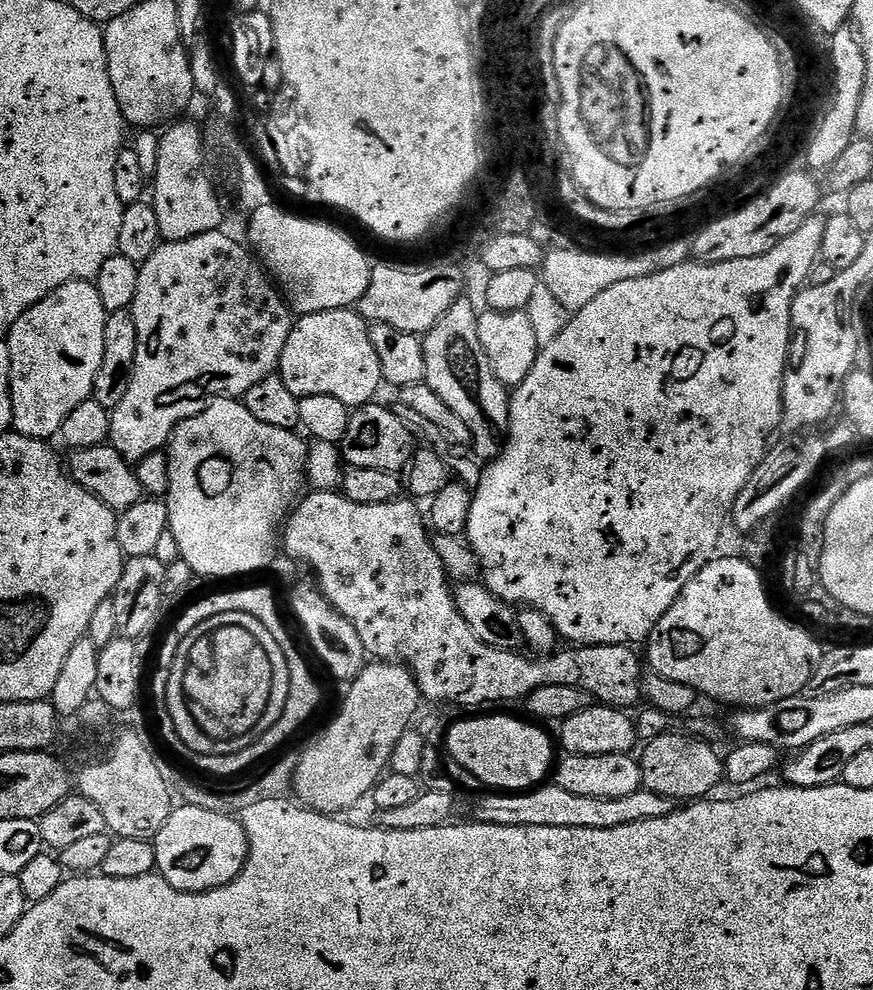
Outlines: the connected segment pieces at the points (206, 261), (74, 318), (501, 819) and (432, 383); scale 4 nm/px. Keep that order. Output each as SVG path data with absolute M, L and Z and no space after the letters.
M217 230L182 242L161 242L140 265L138 294L134 294L130 309L138 334L138 350L126 398L111 409L108 431L110 447L128 461L161 451L183 420L202 414L214 400L242 398L250 386L279 369L294 316L261 261L245 248L224 230Z
M75 280L74 282L66 282L62 286L58 286L58 290L54 290L46 298L42 298L42 302L38 302L34 306L30 306L30 310L26 310L26 314L22 314L18 318L18 322L14 322L14 326L8 331L6 343L10 350L10 390L12 391L12 428L21 432L26 438L34 438L45 442L51 441L53 438L59 437L62 422L66 422L66 418L70 418L73 410L78 410L78 406L82 406L82 402L93 399L92 391L96 385L98 378L98 370L102 370L102 354L106 346L106 322L108 321L109 312L102 306L102 298L98 298L98 290L95 283L90 280Z
M545 782L523 792L484 795L479 797L481 800L477 802L471 819L478 824L494 826L566 826L574 830L614 830L614 826L630 826L630 822L666 818L678 807L677 801L669 796L654 794L643 786L634 794L625 794L623 798L586 798L583 794L570 794L570 790L562 790L562 786L555 782Z
M468 298L456 300L429 332L423 333L426 374L424 383L466 422L476 455L491 462L500 454L502 434L508 430L509 389L496 377L478 338L478 308Z

